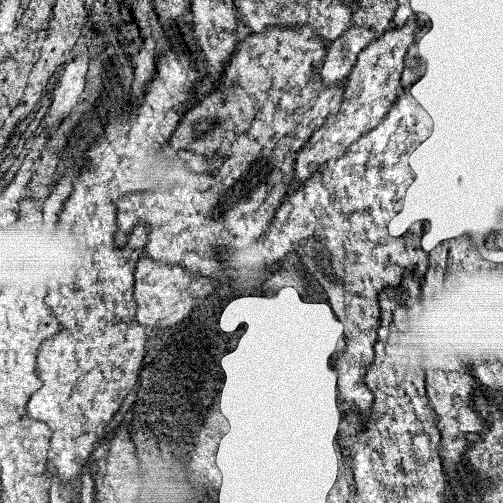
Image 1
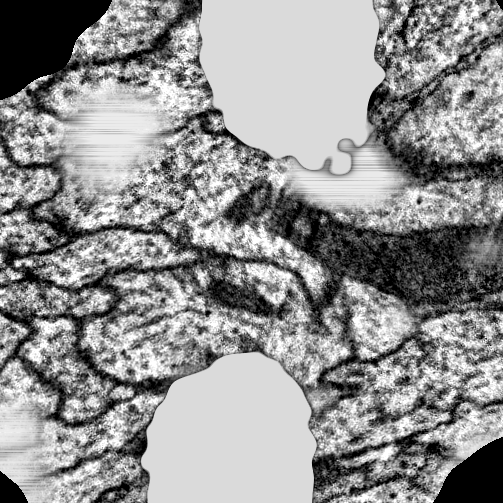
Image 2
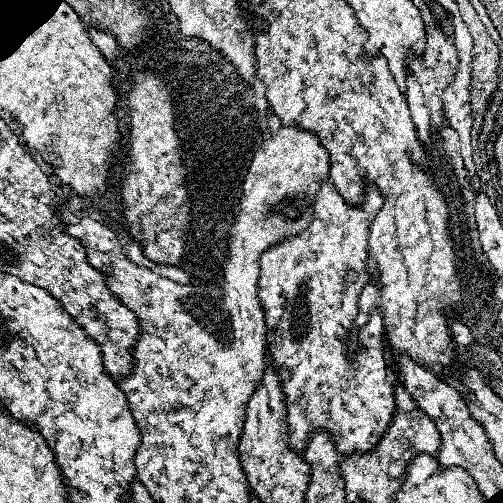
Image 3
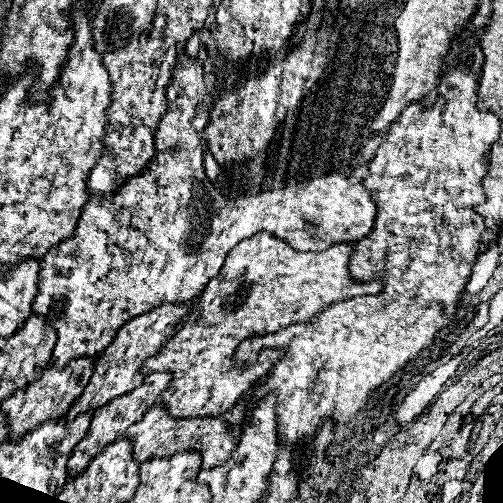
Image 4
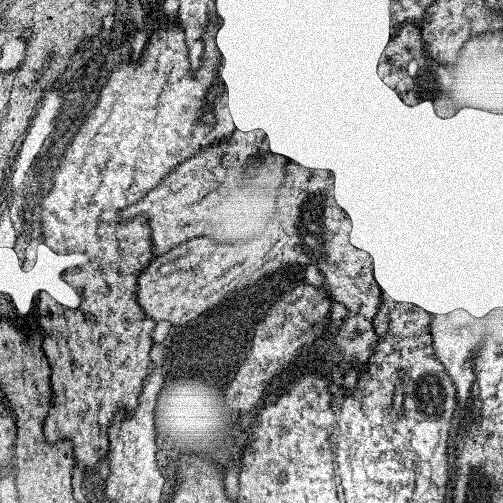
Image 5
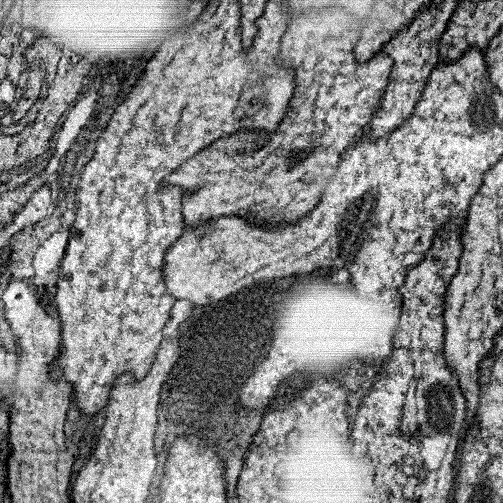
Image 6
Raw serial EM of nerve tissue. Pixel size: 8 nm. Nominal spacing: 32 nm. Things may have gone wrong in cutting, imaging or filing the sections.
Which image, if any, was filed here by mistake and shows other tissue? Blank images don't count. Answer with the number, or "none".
none

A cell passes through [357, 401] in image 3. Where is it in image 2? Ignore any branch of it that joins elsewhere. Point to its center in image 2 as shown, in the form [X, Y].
[262, 312]

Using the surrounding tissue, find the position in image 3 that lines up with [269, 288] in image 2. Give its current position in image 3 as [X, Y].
[285, 279]

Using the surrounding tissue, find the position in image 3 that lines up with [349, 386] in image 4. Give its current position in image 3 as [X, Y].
[442, 288]

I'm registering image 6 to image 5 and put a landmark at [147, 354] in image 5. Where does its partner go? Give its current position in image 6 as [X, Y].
[160, 331]

